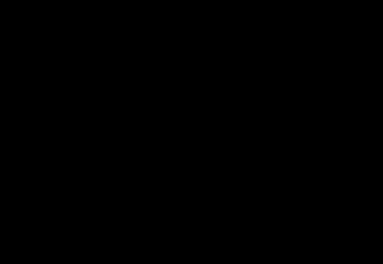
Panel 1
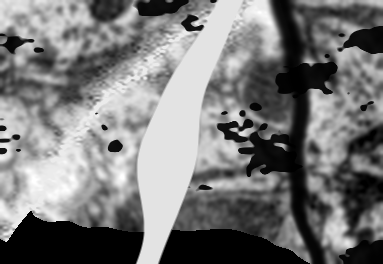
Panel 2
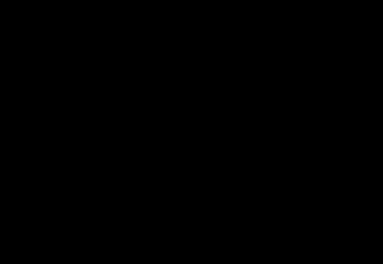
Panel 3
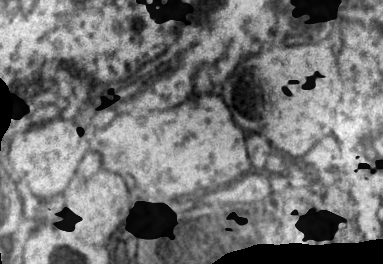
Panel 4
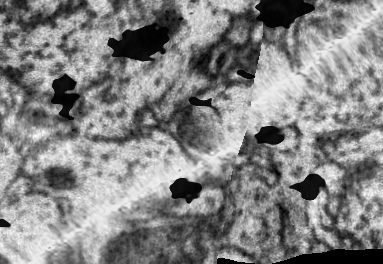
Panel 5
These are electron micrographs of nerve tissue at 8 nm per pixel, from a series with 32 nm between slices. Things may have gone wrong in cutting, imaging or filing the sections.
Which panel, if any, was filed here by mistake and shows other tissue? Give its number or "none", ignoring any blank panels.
none

